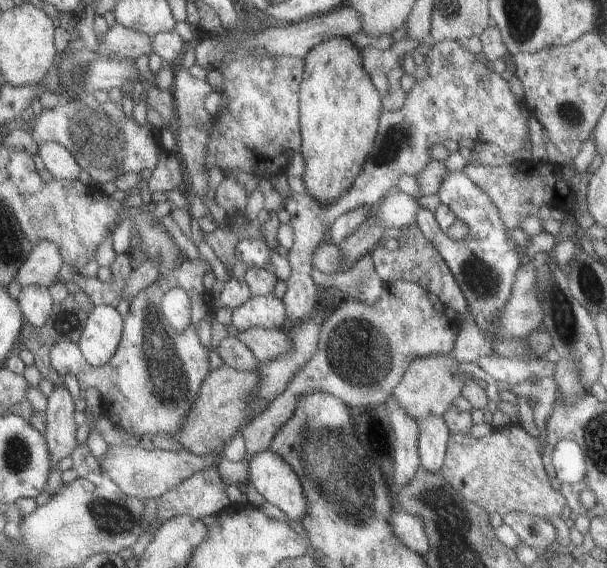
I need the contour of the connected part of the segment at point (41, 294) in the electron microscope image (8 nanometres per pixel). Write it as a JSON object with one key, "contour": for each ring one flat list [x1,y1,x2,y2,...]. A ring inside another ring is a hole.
{"contour":[[34,284,22,289,18,301,23,307,28,323,38,327,44,327,48,323,56,304,49,287]]}

